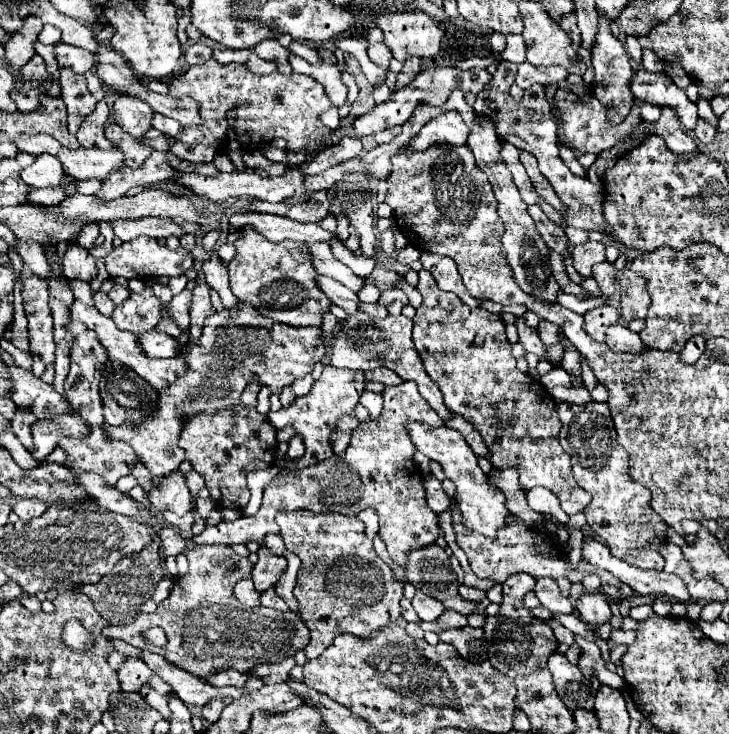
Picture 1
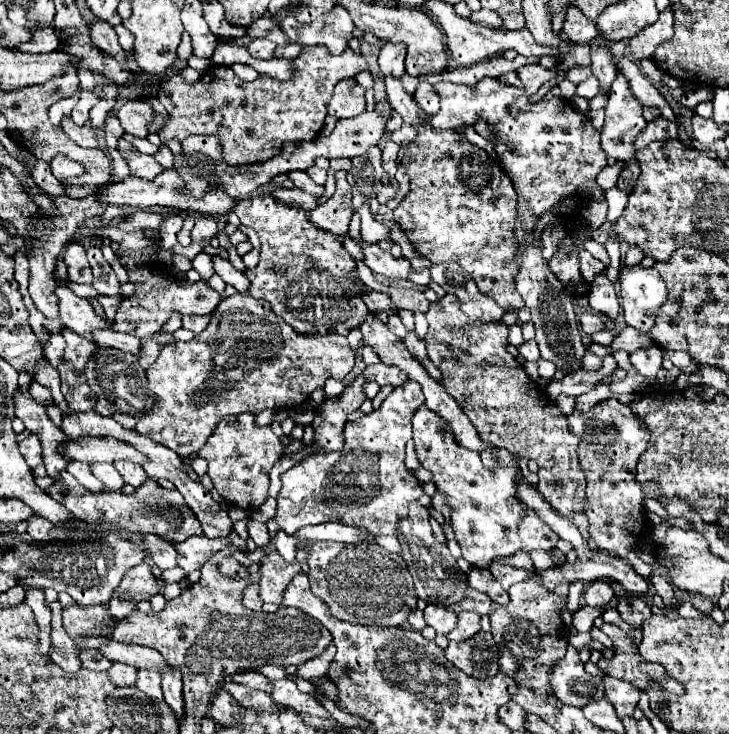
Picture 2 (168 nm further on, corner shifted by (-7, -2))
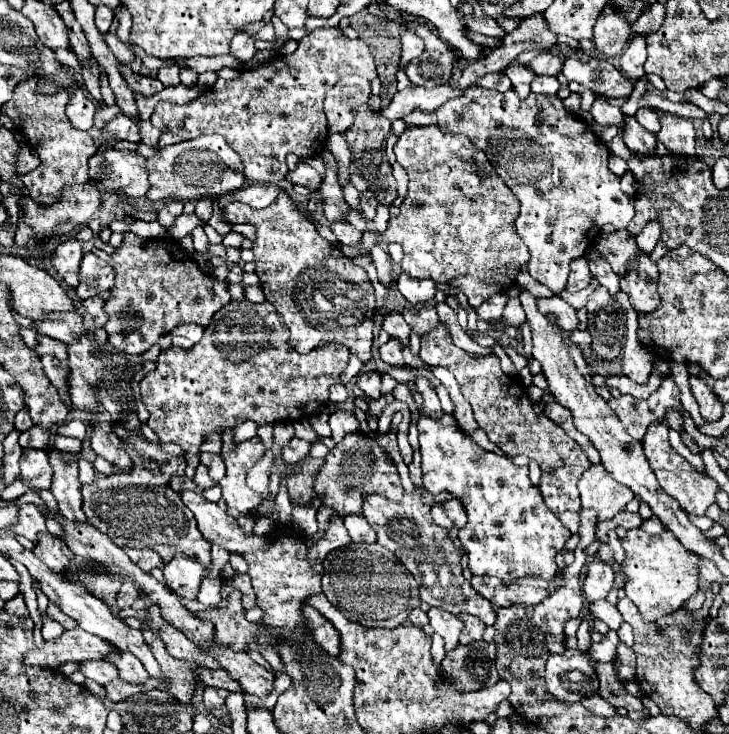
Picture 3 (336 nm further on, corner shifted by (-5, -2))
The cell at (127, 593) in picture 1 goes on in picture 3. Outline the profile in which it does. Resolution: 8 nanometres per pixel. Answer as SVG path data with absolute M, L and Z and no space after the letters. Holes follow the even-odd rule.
M125 580L121 584L121 590L117 592L117 606L119 608L129 608L137 598L141 598L141 590L137 588L137 584L131 582L131 580Z

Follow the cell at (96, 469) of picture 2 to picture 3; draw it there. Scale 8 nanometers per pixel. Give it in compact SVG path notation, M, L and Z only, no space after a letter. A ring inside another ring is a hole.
M87 460L79 462L79 480L83 484L89 484L89 482L95 480L95 468L93 468L91 462L87 462Z

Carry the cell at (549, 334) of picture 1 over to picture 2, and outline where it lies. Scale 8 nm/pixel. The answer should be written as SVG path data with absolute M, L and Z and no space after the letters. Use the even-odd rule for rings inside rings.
M625 326L621 330L619 336L615 336L615 340L609 344L609 346L601 346L601 344L591 344L587 350L597 354L597 356L607 356L607 354L613 354L617 350L625 350L625 352L635 352L639 348L647 348L651 346L653 340L649 338L649 334L641 334L639 330L631 328L631 326Z

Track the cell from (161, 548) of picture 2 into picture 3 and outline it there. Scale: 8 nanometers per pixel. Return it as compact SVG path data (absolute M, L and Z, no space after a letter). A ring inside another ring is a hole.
M125 548L125 554L145 572L151 572L153 568L163 568L165 560L155 550L137 550L137 548Z

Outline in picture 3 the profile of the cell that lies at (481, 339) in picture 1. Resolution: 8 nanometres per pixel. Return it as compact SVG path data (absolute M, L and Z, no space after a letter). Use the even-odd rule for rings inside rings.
M439 322L433 330L421 336L421 350L419 356L431 366L443 366L453 372L457 384L461 386L463 396L473 408L473 416L481 430L487 432L489 440L497 444L505 456L525 454L531 460L537 460L541 466L541 484L539 490L545 498L547 508L553 514L561 514L565 510L579 512L579 490L577 482L585 468L591 466L581 446L571 440L565 430L555 424L545 414L535 412L535 404L529 400L525 386L521 384L519 376L507 376L495 354L491 356L473 356L465 350L457 348L451 340L449 328L445 322Z

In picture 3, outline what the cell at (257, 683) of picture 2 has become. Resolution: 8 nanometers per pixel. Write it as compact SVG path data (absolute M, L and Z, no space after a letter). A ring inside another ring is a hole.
M201 668L201 670L199 670L199 680L201 680L205 686L219 686L219 688L225 688L225 690L229 690L229 692L243 692L241 684L237 684L237 680L233 680L227 670Z

